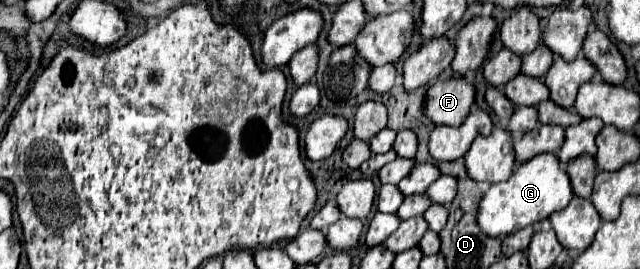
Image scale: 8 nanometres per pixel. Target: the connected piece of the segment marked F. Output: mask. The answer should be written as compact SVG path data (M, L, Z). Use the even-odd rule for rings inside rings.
M453 76L449 80L437 80L429 86L425 98L427 118L435 124L459 126L465 122L475 102L475 84L465 76Z

